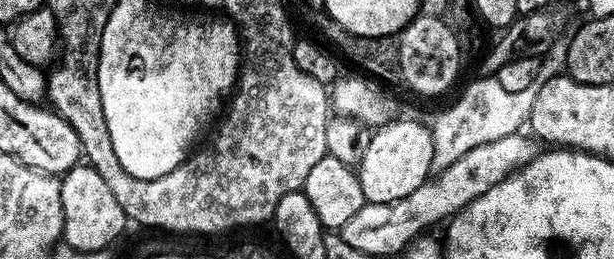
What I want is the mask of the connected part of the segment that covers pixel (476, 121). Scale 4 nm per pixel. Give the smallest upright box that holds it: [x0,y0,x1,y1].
[431,40,568,174]

